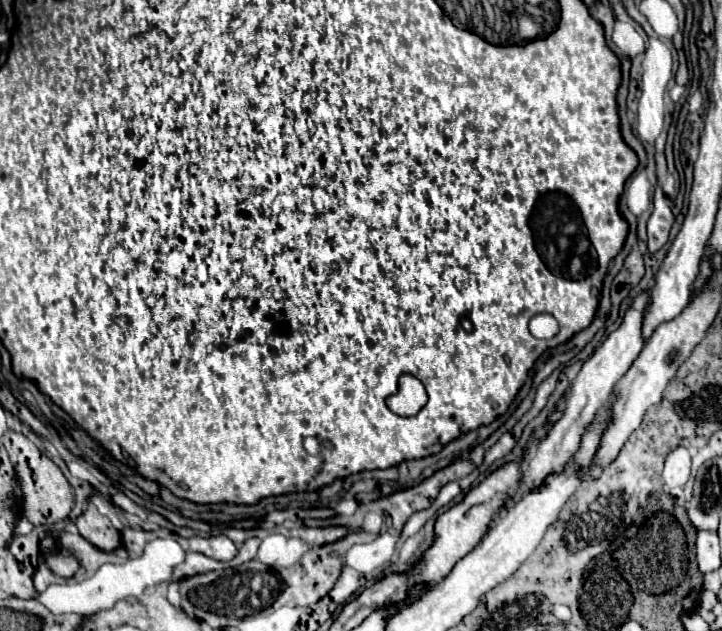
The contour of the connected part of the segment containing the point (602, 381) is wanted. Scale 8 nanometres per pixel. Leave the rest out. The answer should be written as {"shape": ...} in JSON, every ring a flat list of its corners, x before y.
{"shape":[[649,288,643,290,641,296,645,298,643,310,637,310,635,308,635,302,633,302,625,310,625,316,623,316,621,326,607,336,607,340,593,352,593,356,583,364,581,372,573,380,571,390,563,398,565,400,565,412,563,412,561,420,553,424,553,428,549,430,547,438,537,444,537,448,533,450,533,456,529,456,529,460,527,460,527,468,525,468,525,474,523,474,523,490,531,490,549,472,553,472,553,470,559,472,565,466,565,462,577,450,585,426,595,418,597,410,603,408,603,404,607,402,609,394,613,392,613,386,625,376,625,370,629,370,629,366,633,364,633,360,643,350,645,338,641,338,641,322,645,320,645,310,649,310]]}

